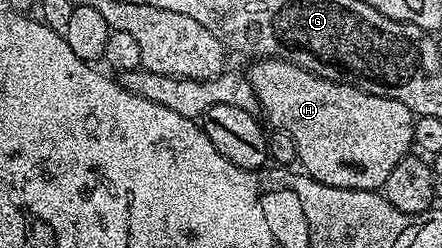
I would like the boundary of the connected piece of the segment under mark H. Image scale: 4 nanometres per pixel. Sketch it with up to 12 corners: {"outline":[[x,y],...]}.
{"outline":[[252,62],[261,115],[318,183],[378,192],[412,154],[401,101]]}

